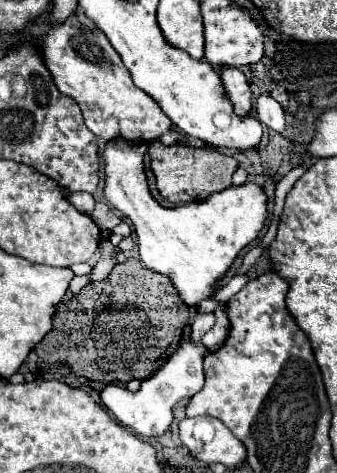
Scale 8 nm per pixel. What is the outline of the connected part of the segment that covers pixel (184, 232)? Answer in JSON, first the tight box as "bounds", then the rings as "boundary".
{"bounds":[105,138,267,306],"boundary":[[[117,138],[109,142],[105,158],[105,198],[125,218],[129,218],[137,232],[141,262],[163,276],[177,288],[187,306],[199,306],[221,288],[221,280],[229,272],[237,254],[251,244],[263,228],[267,216],[267,196],[261,186],[247,182],[243,186],[229,186],[201,202],[189,202],[179,208],[163,208],[151,196],[145,176],[143,156],[145,144],[123,142]]]}

